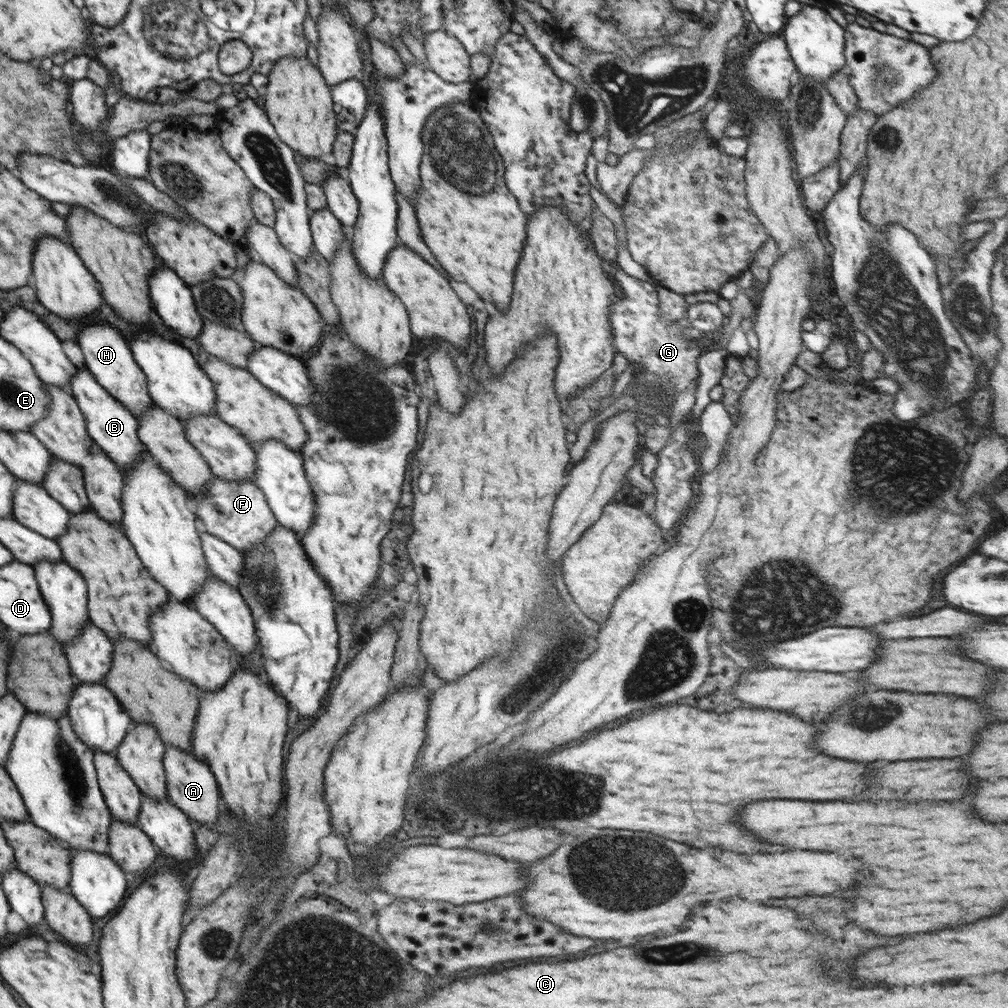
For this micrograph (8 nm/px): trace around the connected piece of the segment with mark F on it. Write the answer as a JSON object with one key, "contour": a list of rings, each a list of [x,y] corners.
{"contour":[[[220,477],[214,478],[206,493],[194,496],[206,532],[221,538],[241,553],[252,552],[252,549],[263,544],[278,524],[263,491],[253,482],[226,482]]]}

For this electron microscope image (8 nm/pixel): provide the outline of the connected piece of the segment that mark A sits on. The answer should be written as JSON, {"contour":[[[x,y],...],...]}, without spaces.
{"contour":[[[170,745],[167,748],[165,767],[171,803],[182,810],[188,818],[207,824],[208,827],[212,826],[220,816],[220,808],[218,808],[218,784],[211,767],[192,752]]]}

